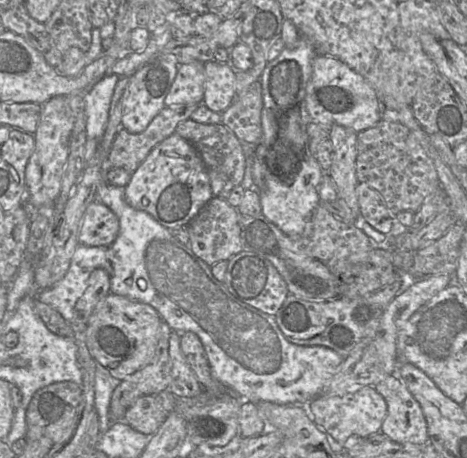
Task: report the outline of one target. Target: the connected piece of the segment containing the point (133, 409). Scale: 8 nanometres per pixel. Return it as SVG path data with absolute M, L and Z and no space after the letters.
M145 395L130 406L123 420L134 430L151 437L167 415L158 395Z

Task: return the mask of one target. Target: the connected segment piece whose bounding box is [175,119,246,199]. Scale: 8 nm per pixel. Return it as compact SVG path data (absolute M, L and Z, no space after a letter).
M187 119L177 126L175 133L190 142L198 152L209 175L213 196L226 199L231 190L242 183L246 165L244 146L222 121L204 124Z

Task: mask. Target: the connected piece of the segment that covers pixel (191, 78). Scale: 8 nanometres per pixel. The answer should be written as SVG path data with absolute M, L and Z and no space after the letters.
M193 61L178 66L177 75L165 97L167 107L183 104L201 104L205 92L205 67Z

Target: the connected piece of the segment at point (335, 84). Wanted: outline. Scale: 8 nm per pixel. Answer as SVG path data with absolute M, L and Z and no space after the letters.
M325 55L313 59L311 78L306 87L305 104L311 121L331 127L341 125L356 133L376 126L384 108L365 78L341 60Z

